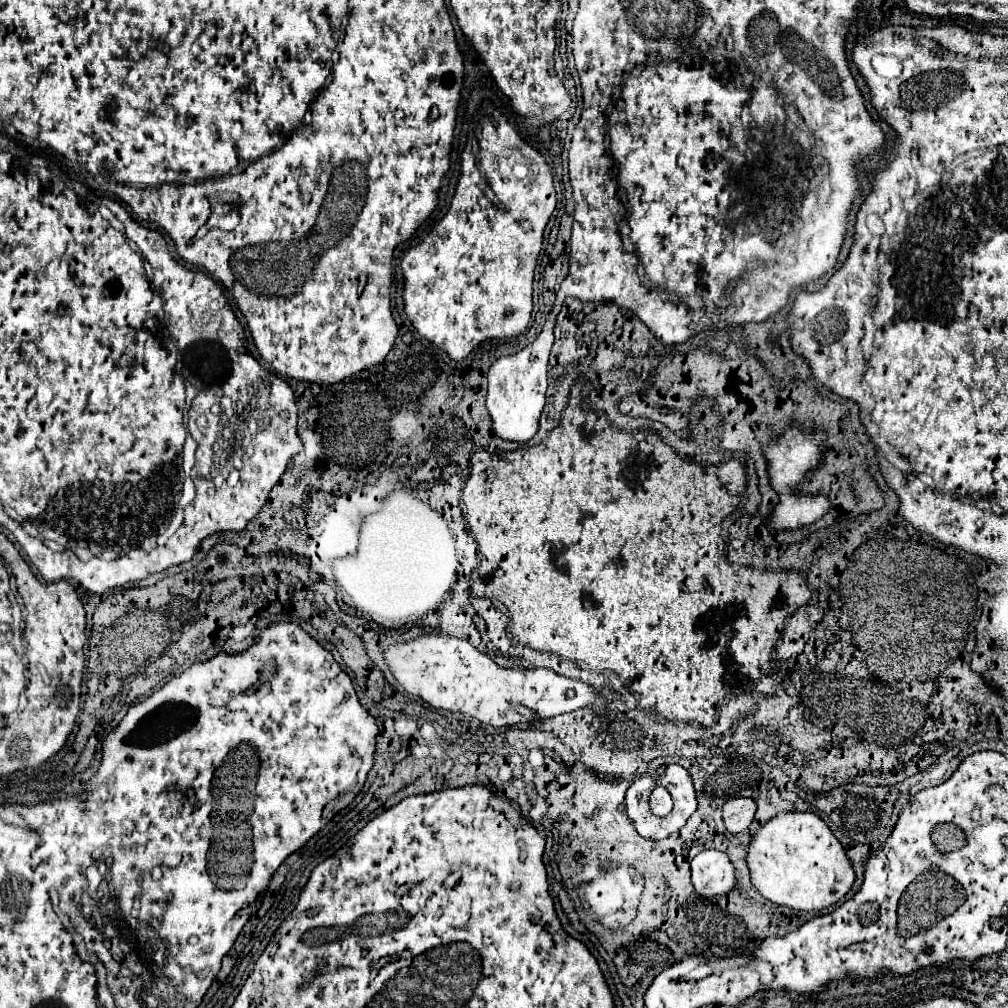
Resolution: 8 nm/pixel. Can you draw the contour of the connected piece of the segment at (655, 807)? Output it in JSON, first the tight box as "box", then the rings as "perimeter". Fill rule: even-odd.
{"box":[651,785,671,817],"perimeter":[[[657,785],[651,793],[651,813],[663,817],[669,811],[671,811],[671,795],[661,785]]]}

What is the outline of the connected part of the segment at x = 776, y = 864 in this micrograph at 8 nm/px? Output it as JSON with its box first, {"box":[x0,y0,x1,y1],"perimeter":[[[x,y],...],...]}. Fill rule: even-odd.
{"box":[745,811,855,911],"perimeter":[[[783,811],[771,817],[767,823],[759,825],[751,835],[745,861],[751,871],[751,883],[763,897],[797,911],[821,911],[835,905],[855,881],[855,873],[851,861],[845,855],[845,849],[841,847],[829,825],[811,811]]]}

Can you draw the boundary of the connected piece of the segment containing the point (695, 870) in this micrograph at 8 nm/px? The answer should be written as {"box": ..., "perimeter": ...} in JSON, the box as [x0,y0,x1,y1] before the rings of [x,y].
{"box":[691,851,735,895],"perimeter":[[[701,851],[691,861],[691,875],[699,895],[723,895],[735,885],[735,869],[719,851]]]}

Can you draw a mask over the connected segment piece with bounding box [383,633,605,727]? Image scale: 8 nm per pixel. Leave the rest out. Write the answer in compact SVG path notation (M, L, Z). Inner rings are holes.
M425 633L425 635L419 635L411 641L407 641L407 643L391 645L383 651L383 657L385 657L389 669L393 671L395 679L405 687L405 691L409 691L415 697L421 697L425 703L429 703L435 709L463 713L463 715L479 719L485 725L505 727L505 725L535 721L535 719L568 713L573 709L583 707L583 705L589 705L599 715L605 713L605 697L601 697L593 687L585 685L583 681L561 677L555 671L545 669L545 667L503 669L503 667L495 665L495 661L491 657L479 653L471 643L449 637L445 633Z

